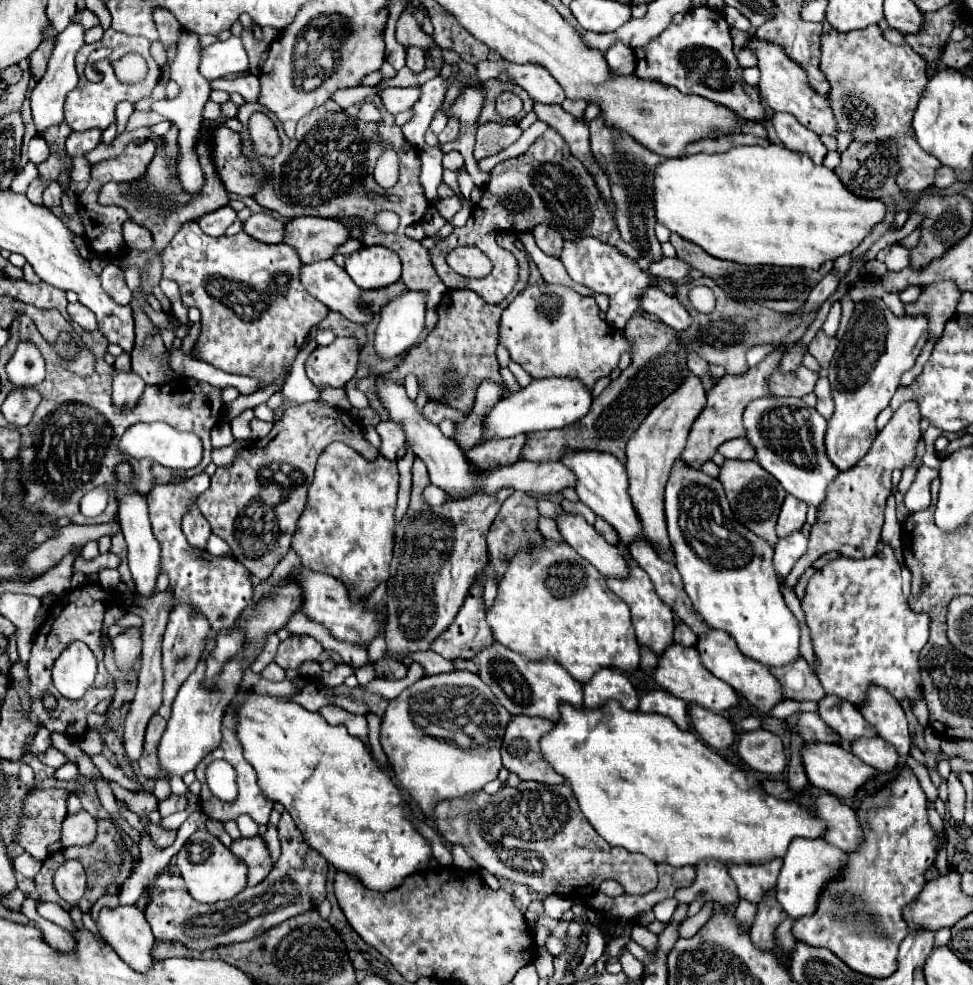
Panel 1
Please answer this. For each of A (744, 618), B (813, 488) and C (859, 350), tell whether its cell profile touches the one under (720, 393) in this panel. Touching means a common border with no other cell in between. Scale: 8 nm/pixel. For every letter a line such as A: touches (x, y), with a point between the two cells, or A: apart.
A: touches (689, 464)
B: touches (745, 410)
C: apart

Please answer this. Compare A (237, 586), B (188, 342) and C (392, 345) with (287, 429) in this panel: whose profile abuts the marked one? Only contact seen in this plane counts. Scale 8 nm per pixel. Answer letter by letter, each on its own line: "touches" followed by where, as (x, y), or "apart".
A: touches (241, 563)
B: apart
C: apart

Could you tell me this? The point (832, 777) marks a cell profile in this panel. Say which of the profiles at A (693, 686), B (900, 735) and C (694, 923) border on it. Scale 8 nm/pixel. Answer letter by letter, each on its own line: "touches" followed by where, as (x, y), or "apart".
A: apart
B: apart
C: apart

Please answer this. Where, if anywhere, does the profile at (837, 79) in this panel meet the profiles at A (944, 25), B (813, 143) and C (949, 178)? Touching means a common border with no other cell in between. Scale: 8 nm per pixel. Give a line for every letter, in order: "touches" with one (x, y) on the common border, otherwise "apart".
A: touches (918, 54)
B: apart
C: touches (934, 176)

